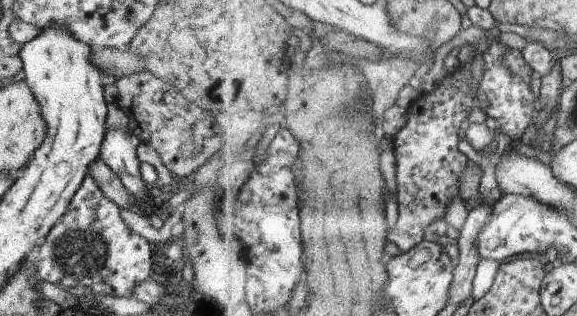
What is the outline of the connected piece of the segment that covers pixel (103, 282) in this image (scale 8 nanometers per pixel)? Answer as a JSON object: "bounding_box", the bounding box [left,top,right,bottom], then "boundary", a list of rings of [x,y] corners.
{"bounding_box":[25,174,155,296],"boundary":[[[86,174],[71,197],[67,210],[60,219],[56,220],[32,252],[25,257],[25,261],[29,261],[32,265],[38,279],[48,281],[60,288],[72,289],[80,285],[90,287],[93,293],[100,296],[130,296],[134,286],[147,280],[151,268],[155,268],[152,260],[154,255],[148,242],[126,228],[118,211],[119,207],[109,200],[99,190],[95,180]]]}

